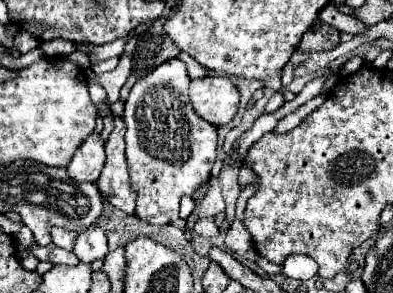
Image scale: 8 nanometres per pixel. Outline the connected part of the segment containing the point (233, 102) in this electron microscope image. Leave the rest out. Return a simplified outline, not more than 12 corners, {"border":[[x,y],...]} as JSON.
{"border":[[227,76],[191,80],[189,102],[219,126],[235,116],[239,92]]}

